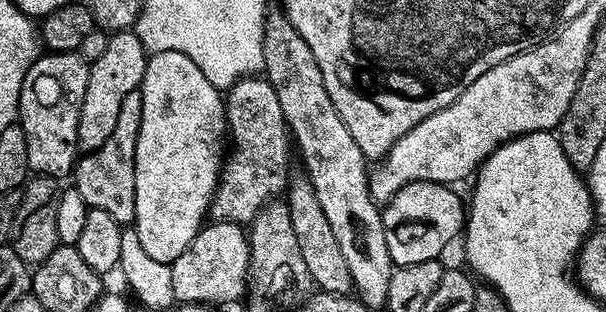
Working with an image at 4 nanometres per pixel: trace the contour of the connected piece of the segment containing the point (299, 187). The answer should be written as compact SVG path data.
M299 174L296 180L294 177L288 183L285 200L289 206L289 214L293 218L293 234L297 237L297 247L301 250L301 262L305 262L310 283L315 283L316 289L334 295L348 295L353 285L349 266L345 266L345 254L341 254L341 246L337 246L337 238L333 238L329 218L325 218L325 210L321 210L321 202L317 202L317 194L306 175Z

